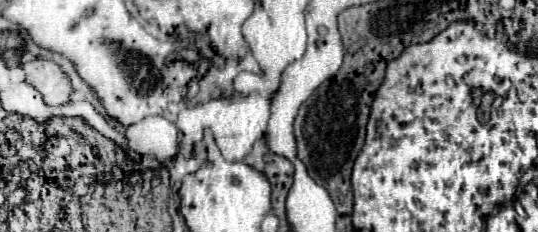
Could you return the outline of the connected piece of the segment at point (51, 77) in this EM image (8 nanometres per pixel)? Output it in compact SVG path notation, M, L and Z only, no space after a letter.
M34 60L22 66L28 82L44 96L44 102L50 106L68 104L72 94L72 84L66 72L52 60Z

